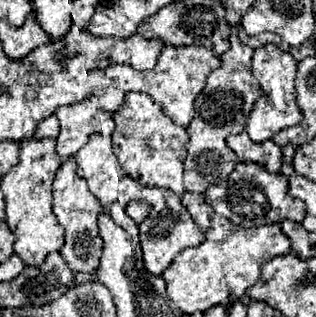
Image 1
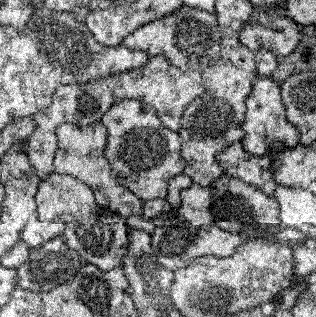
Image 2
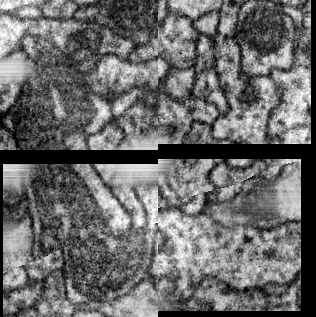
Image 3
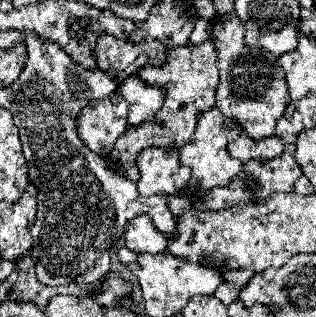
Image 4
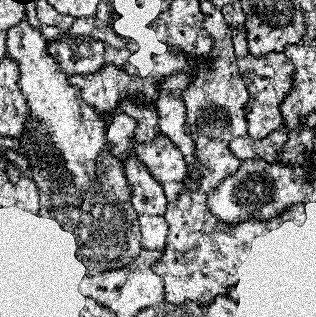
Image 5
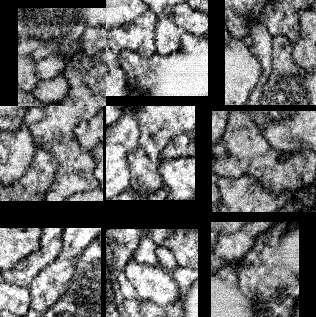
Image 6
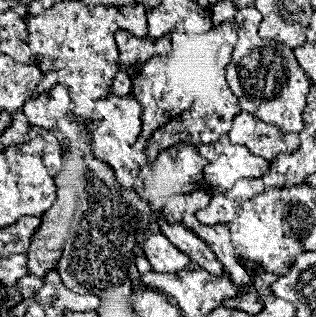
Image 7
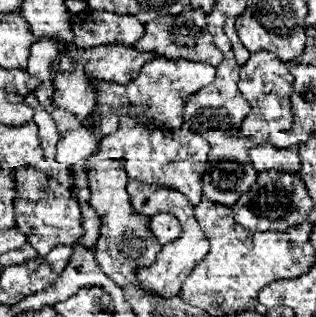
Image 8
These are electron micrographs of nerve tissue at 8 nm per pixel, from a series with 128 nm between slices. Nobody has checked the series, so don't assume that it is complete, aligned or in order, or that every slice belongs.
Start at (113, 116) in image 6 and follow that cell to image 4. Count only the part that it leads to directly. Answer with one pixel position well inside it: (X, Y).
(76, 27)

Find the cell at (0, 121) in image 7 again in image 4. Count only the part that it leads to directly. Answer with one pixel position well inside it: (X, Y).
(83, 204)

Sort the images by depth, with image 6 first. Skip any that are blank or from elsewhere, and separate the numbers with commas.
6, 7, 4, 3, 5, 8, 1, 2

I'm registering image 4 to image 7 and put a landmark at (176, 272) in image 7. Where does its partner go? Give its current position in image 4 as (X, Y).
(144, 260)

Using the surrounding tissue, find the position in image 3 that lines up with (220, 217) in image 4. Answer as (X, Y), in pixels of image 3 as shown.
(230, 230)

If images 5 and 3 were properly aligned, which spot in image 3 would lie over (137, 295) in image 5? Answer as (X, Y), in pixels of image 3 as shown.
(144, 316)

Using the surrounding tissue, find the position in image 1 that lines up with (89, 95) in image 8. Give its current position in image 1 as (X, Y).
(99, 82)

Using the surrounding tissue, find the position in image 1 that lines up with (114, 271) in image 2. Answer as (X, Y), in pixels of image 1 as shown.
(106, 283)

